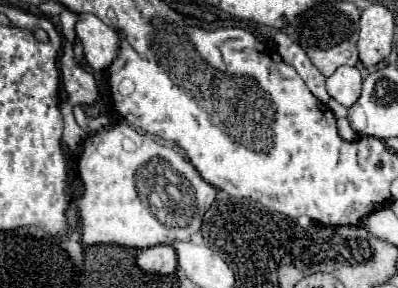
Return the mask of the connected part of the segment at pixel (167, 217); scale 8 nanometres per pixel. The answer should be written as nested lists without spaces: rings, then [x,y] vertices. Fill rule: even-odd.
[[[121,122],[109,130],[103,130],[103,132],[97,132],[97,134],[91,134],[87,136],[87,140],[83,142],[83,148],[81,148],[81,154],[79,154],[79,160],[77,160],[77,170],[79,170],[79,178],[83,182],[83,192],[81,196],[77,198],[77,212],[79,212],[79,230],[81,230],[81,244],[83,246],[93,246],[93,244],[117,244],[117,246],[127,246],[127,248],[151,248],[151,246],[157,246],[157,244],[171,244],[175,240],[189,240],[191,234],[199,232],[201,228],[201,220],[203,220],[203,214],[205,210],[211,206],[211,202],[215,200],[215,192],[217,188],[207,184],[199,172],[195,170],[195,166],[185,158],[181,156],[179,152],[175,152],[173,148],[169,146],[161,146],[157,144],[151,136],[143,134],[141,130],[129,126],[127,122]]]

